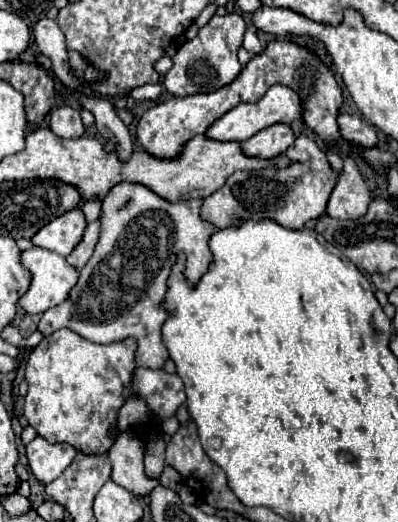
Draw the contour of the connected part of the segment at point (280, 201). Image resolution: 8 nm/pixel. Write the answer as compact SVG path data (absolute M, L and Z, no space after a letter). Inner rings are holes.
M300 135L292 143L292 147L288 147L286 157L292 161L286 169L264 167L258 171L236 171L234 175L230 175L222 189L204 199L202 219L216 225L218 229L242 225L248 219L272 219L286 229L302 229L306 221L324 215L338 173L332 171L326 155L316 147L316 141L306 135Z

